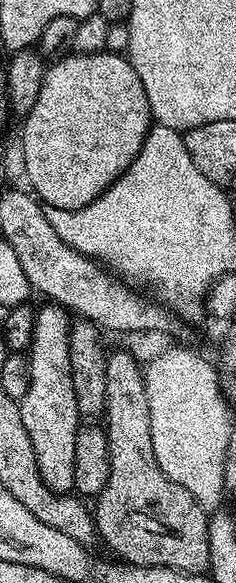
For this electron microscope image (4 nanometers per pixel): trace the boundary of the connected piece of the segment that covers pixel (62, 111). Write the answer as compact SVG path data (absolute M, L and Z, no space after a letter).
M77 53L46 66L41 92L33 111L22 118L23 169L34 196L53 209L80 209L97 199L137 159L151 130L153 118L145 87L126 56L110 53Z

